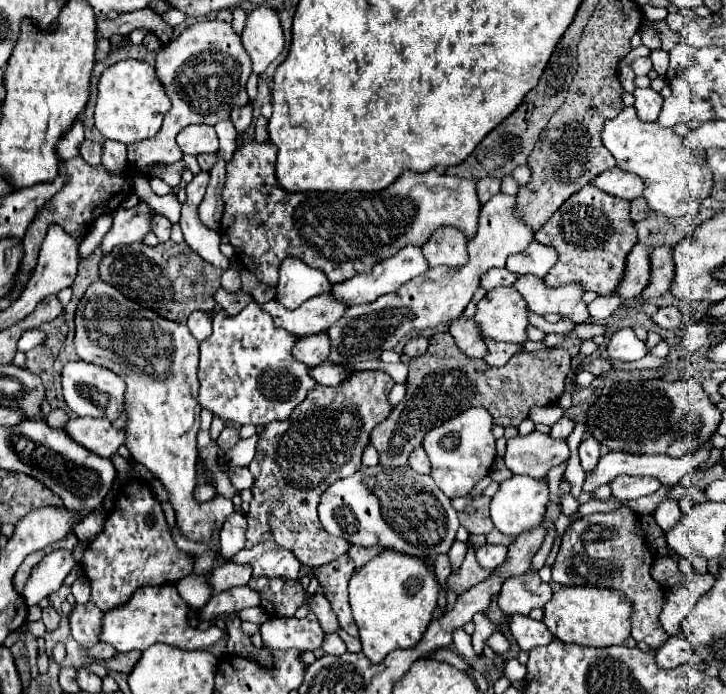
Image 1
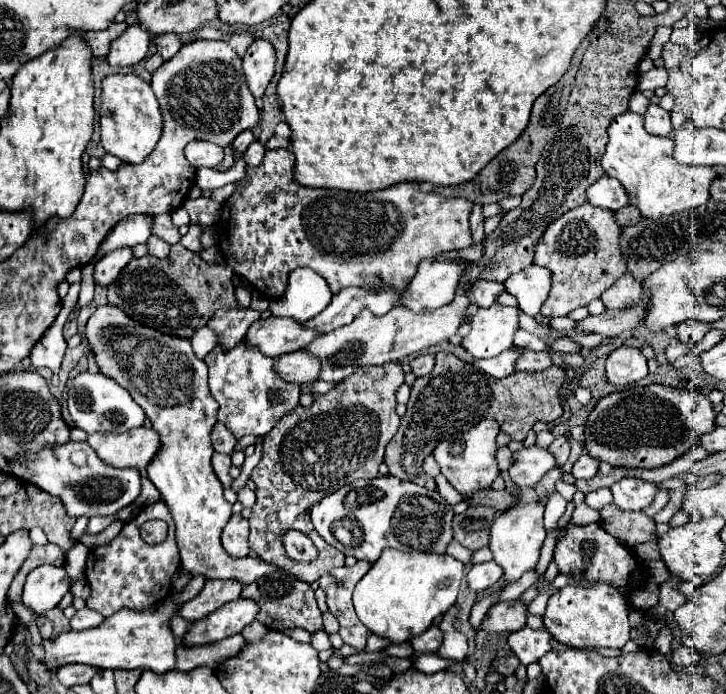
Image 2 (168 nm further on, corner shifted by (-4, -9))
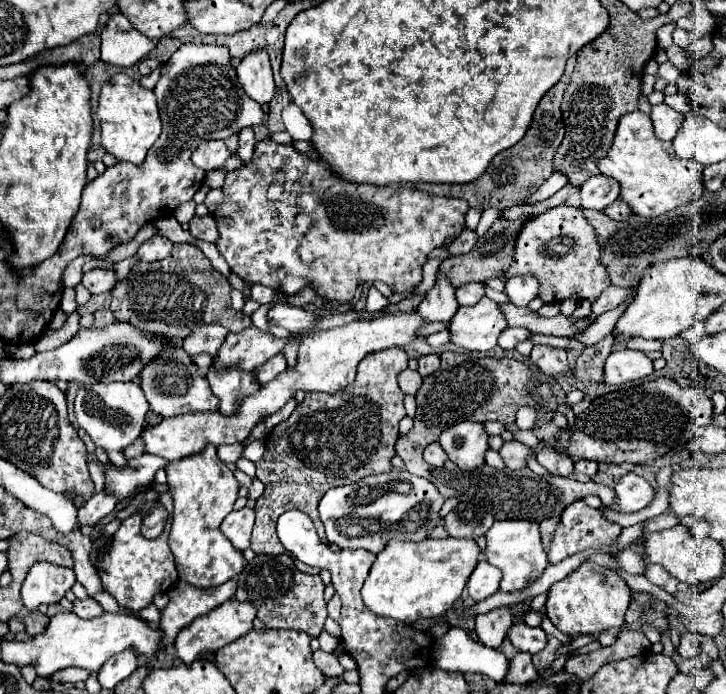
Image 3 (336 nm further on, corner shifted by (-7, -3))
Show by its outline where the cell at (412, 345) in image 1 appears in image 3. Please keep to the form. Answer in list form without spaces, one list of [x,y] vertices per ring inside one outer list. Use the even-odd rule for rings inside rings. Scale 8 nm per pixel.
[[[429,354],[429,356],[421,356],[419,358],[419,374],[425,378],[425,376],[431,376],[433,372],[439,370],[439,356],[437,354]]]

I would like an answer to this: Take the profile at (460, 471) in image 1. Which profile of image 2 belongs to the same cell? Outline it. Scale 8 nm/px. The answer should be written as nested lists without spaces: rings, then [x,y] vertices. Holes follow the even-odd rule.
[[[482,420],[476,426],[472,426],[468,432],[452,436],[448,440],[442,440],[434,448],[432,454],[434,454],[442,474],[462,494],[462,498],[468,498],[468,496],[476,494],[478,490],[490,488],[492,482],[496,480],[496,476],[500,474],[498,462],[496,462],[496,450],[498,450],[496,436],[498,436],[498,432],[500,432],[498,422]]]

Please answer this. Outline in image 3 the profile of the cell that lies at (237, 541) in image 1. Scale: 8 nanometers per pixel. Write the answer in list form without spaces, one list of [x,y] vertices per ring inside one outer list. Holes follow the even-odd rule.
[[[251,508],[233,510],[221,524],[221,532],[227,536],[227,540],[237,548],[245,550],[249,546],[251,528],[255,522],[255,512]]]

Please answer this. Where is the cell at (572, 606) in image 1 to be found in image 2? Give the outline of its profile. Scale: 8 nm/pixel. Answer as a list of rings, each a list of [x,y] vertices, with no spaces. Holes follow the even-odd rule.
[[[596,582],[590,588],[580,584],[568,584],[550,596],[544,626],[546,630],[570,648],[622,648],[630,640],[630,622],[628,622],[630,606],[622,592],[614,586]]]

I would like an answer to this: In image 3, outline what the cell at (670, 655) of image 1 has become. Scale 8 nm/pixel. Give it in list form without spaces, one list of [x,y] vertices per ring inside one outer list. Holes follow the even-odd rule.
[[[685,632],[683,636],[681,636],[681,644],[679,644],[679,654],[683,656],[683,658],[693,658],[693,656],[697,656],[699,654],[699,650],[701,650],[701,642],[699,642],[699,634],[697,632]]]

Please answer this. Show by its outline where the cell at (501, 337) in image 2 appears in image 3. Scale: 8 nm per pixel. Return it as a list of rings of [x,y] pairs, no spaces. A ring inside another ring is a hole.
[[[481,298],[475,306],[459,306],[449,324],[451,342],[469,352],[487,352],[495,348],[507,320],[497,308],[497,302]]]

